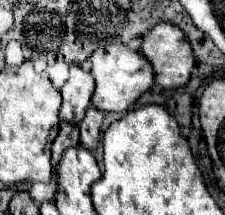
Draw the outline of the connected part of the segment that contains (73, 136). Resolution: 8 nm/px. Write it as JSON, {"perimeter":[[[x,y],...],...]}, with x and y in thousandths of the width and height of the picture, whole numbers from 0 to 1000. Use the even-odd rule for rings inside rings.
{"perimeter":[[[271,572],[262,628],[236,656],[236,693],[227,693],[236,777],[253,777],[262,740],[280,730],[280,702],[298,702],[298,684],[342,684],[342,674],[351,674],[351,591],[316,581],[316,572]]]}

